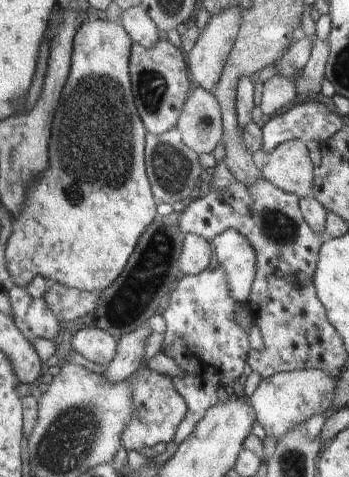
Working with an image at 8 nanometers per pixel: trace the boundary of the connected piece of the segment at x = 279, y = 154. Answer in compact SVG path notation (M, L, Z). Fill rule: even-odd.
M287 140L270 151L269 159L260 169L271 185L296 195L299 199L313 196L314 165L306 143Z

